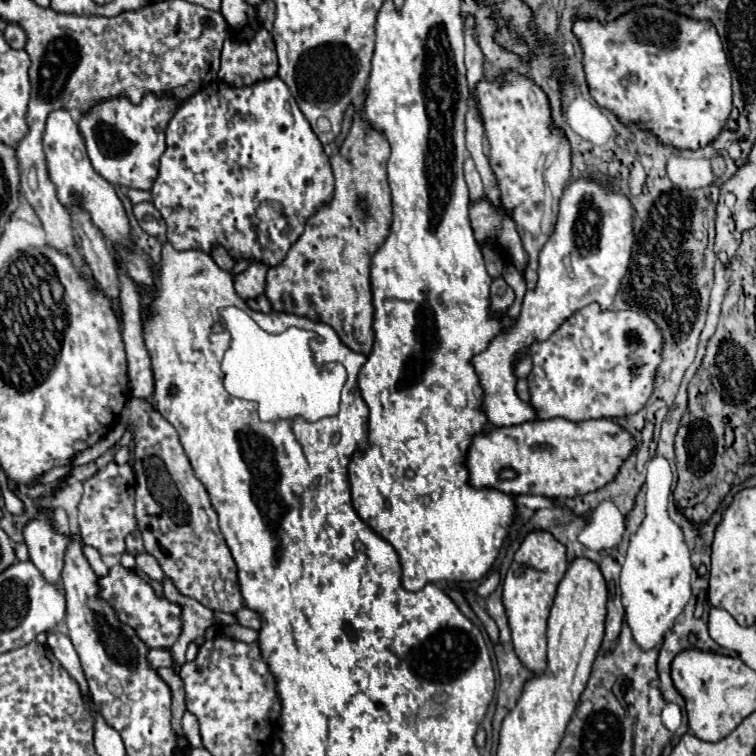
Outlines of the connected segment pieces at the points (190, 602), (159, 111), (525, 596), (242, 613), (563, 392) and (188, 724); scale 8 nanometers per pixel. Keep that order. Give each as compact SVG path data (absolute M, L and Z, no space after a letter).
M168 577L164 579L164 595L168 599L172 599L174 603L180 603L180 607L184 611L184 615L182 615L182 619L184 619L184 631L182 631L180 639L176 641L176 647L172 647L172 659L174 659L172 671L178 673L180 667L186 663L184 653L186 653L188 643L190 641L198 641L198 639L204 637L206 629L214 623L214 611L208 609L208 607L204 607L196 599L182 595Z
M146 95L140 105L132 105L124 97L116 97L92 107L78 123L86 141L94 169L112 185L130 189L150 189L158 175L158 161L164 153L164 131L178 103L174 99L156 99Z
M538 529L524 537L520 549L514 553L514 561L504 579L502 599L512 631L512 645L518 659L532 673L542 673L546 669L546 623L552 609L552 599L560 581L566 575L566 569L566 545L560 543L552 533Z
M244 607L244 609L240 609L238 613L236 613L236 617L238 617L238 621L240 621L240 625L244 625L244 627L250 627L250 629L260 629L260 625L262 625L262 617L256 613L256 611L252 611L252 609L248 609L248 607Z
M596 303L584 307L584 311L578 311L576 315L572 315L572 319L568 319L568 323L564 323L564 327L560 327L560 331L552 333L548 341L544 343L534 343L530 347L530 357L534 363L534 369L528 377L528 387L530 387L530 405L536 409L538 419L550 419L550 417L564 417L564 419L572 419L572 421L582 421L582 419L612 419L612 417L624 417L624 415L632 415L638 413L644 403L648 401L648 397L652 395L652 375L656 373L656 367L660 365L660 331L656 331L656 325L652 323L652 319L644 313L638 311L600 311L596 307Z
M184 713L184 719L182 719L182 729L184 729L184 735L188 739L188 745L194 749L194 747L202 747L202 739L200 739L200 733L198 733L198 721L192 713Z

